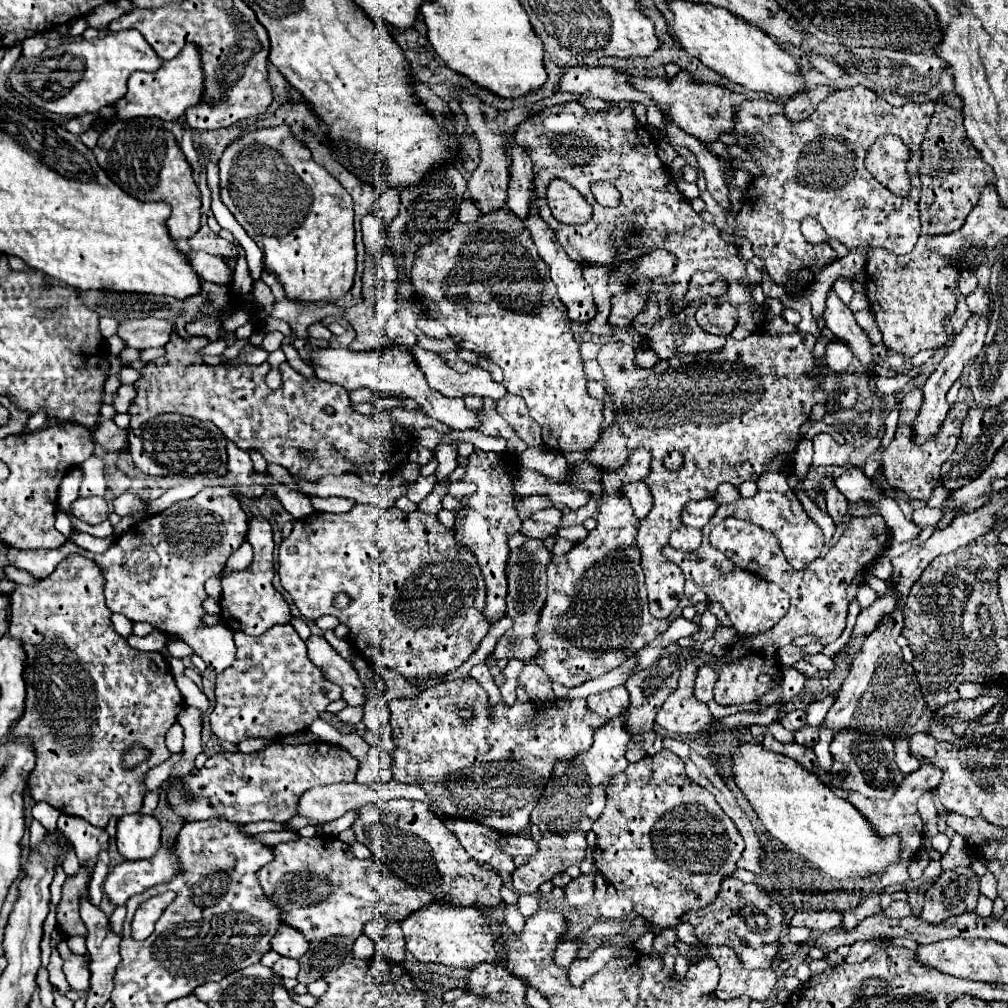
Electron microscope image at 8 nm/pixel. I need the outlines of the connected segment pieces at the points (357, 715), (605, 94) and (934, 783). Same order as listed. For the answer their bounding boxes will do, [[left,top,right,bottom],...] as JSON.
[[336,707,364,725],[556,67,666,127],[848,763,942,887]]

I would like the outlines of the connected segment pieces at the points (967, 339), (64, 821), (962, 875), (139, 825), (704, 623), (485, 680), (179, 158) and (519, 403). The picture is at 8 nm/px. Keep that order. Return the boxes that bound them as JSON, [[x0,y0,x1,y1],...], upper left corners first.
[[912,313,989,445],[57,813,106,861],[922,865,980,923],[116,815,160,861],[694,609,718,641],[470,657,500,705],[94,117,200,241],[498,394,542,447]]

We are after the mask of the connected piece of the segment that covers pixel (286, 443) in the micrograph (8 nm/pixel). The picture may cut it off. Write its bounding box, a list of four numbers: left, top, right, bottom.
[128,327,414,479]

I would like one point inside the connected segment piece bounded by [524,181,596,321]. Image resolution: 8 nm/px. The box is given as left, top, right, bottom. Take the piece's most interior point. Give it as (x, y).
(567, 276)

